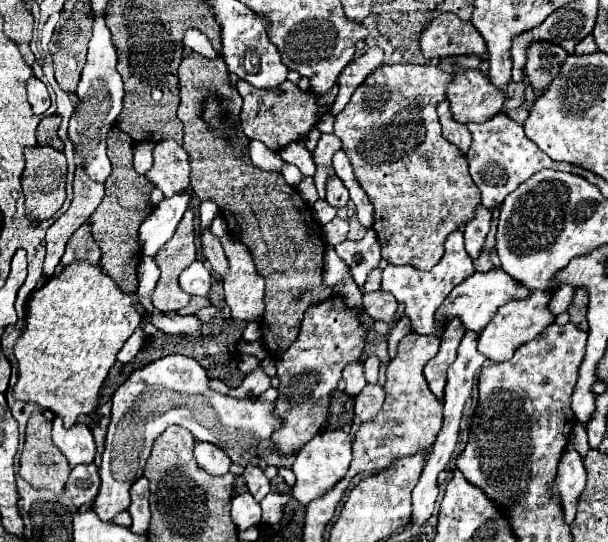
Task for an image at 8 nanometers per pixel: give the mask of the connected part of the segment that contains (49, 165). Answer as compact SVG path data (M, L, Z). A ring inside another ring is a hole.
M26 147L26 175L24 175L24 195L26 195L26 211L32 221L50 219L66 199L66 155L52 147Z

